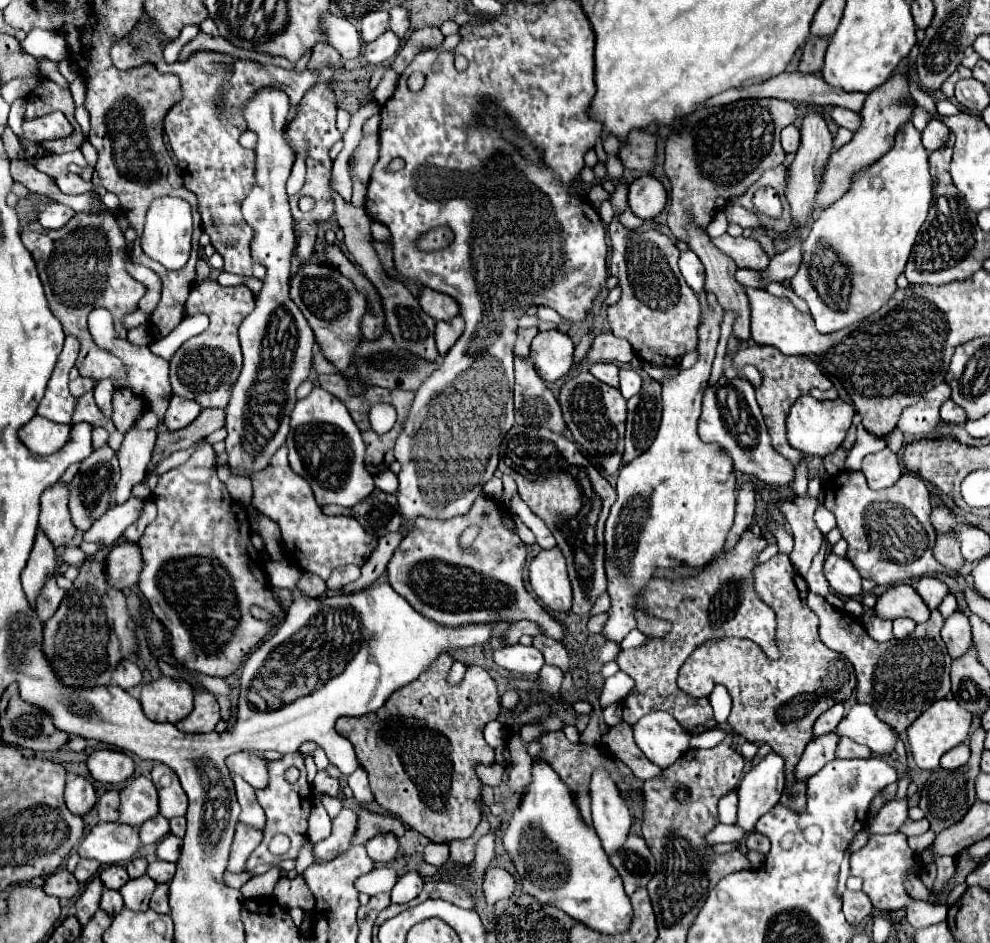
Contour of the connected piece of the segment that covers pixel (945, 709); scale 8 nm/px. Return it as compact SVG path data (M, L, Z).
M936 701L932 709L926 709L916 723L908 727L908 741L910 741L910 751L914 755L914 761L920 769L936 769L940 763L940 757L950 751L952 747L960 745L966 741L972 725L972 715L966 709L960 709L956 701Z

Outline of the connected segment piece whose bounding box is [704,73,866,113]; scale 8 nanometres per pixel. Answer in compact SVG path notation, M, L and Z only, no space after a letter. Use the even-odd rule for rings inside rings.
M780 73L764 83L758 85L750 85L750 87L736 87L736 89L728 89L720 95L710 97L704 107L714 107L714 105L726 105L726 103L734 103L740 99L756 99L756 97L776 97L776 99L784 99L784 101L804 101L804 103L814 103L814 105L834 105L834 107L846 107L852 111L862 111L864 101L866 101L866 93L848 93L844 89L836 89L832 85L828 85L822 77L818 75L804 75L804 73Z

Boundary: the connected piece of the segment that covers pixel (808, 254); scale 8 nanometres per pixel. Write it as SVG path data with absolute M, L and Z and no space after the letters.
M906 123L898 131L894 147L884 157L880 157L880 161L876 161L868 173L860 173L844 197L818 215L804 239L804 265L800 265L798 273L792 277L792 289L808 303L820 333L840 331L842 327L858 323L886 305L886 301L896 291L898 275L904 273L904 265L916 243L918 231L926 221L930 201L932 179L928 173L928 153L920 141L920 131L912 123Z

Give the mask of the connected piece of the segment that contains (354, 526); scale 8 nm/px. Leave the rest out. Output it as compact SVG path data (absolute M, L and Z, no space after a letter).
M280 447L270 465L254 473L250 479L254 485L254 507L280 525L284 555L298 569L318 573L326 581L336 567L348 563L362 565L376 549L378 539L364 531L364 527L354 517L322 513L308 481L292 471L286 447Z

